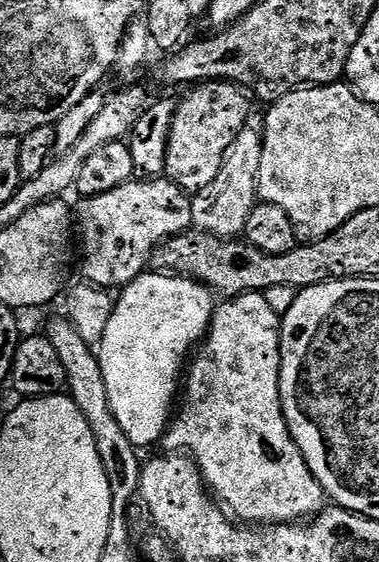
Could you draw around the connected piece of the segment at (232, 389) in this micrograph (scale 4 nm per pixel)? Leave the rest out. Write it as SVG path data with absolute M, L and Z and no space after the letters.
M263 293L224 299L221 304L221 307L219 304L213 310L212 326L208 328L206 338L199 344L187 368L182 402L164 432L163 450L168 453L187 453L195 459L209 492L245 524L294 523L315 517L325 510L326 496L322 485L310 471L310 465L306 465L306 457L302 457L282 409L281 316L270 309Z

